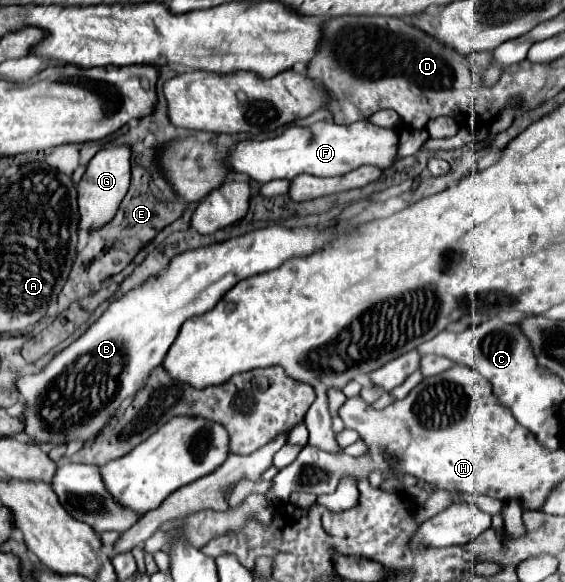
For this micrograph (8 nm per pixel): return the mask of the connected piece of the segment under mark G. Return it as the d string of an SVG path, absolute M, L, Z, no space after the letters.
M113 145L113 147L97 151L97 155L89 161L83 179L79 181L81 227L95 229L109 223L115 217L119 203L123 201L129 189L129 177L131 177L131 147L129 145Z

